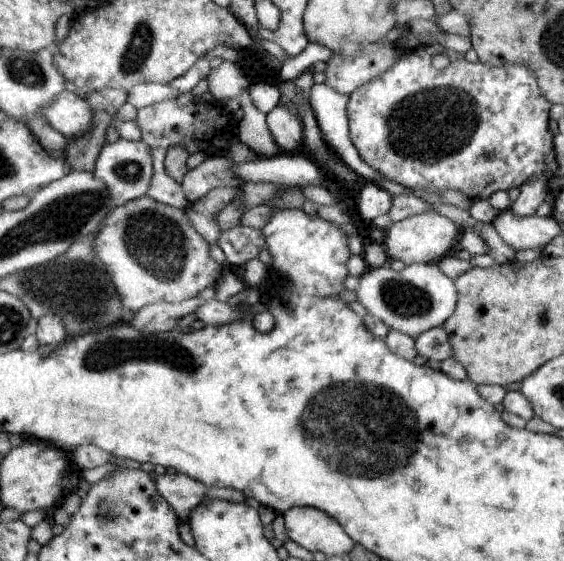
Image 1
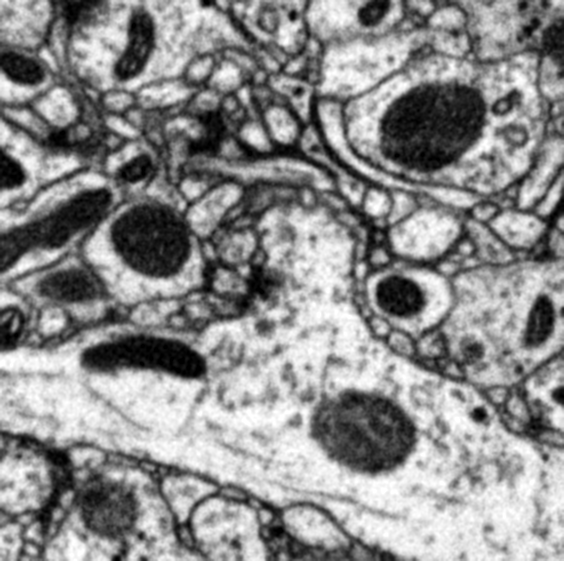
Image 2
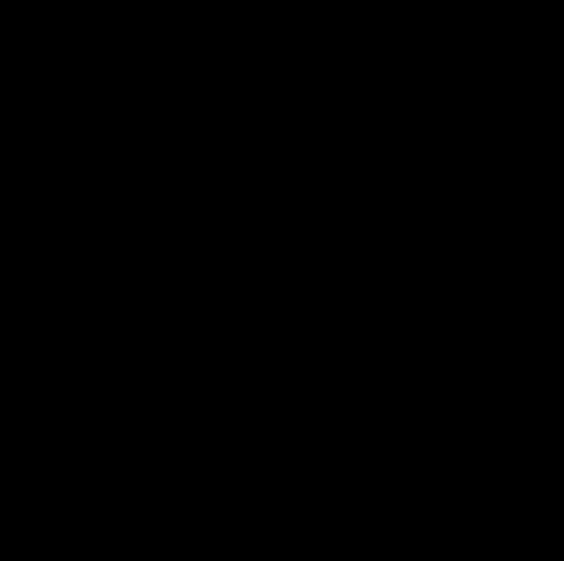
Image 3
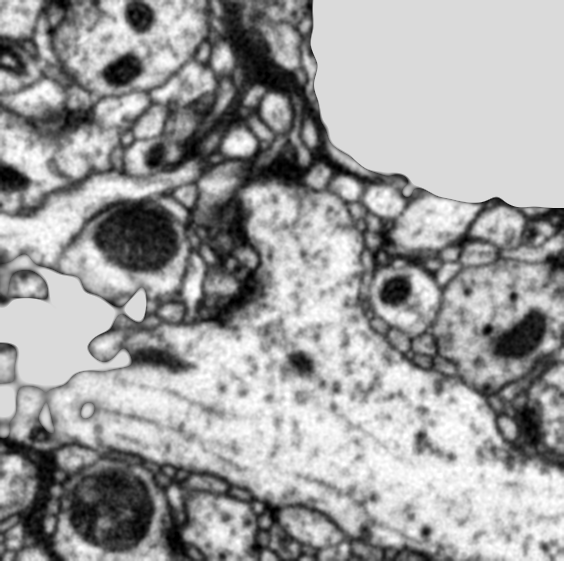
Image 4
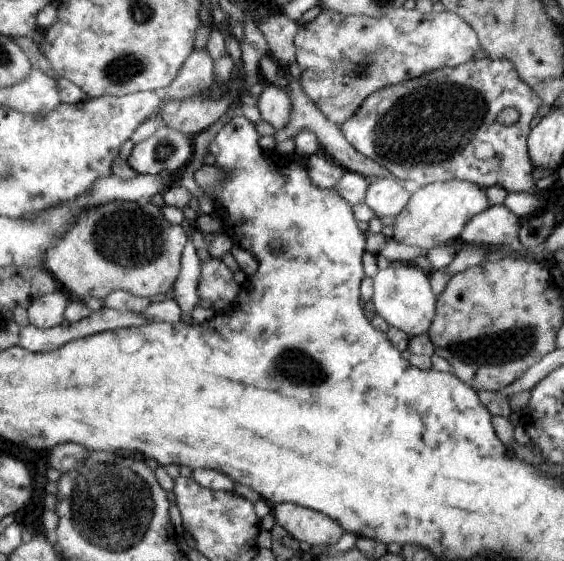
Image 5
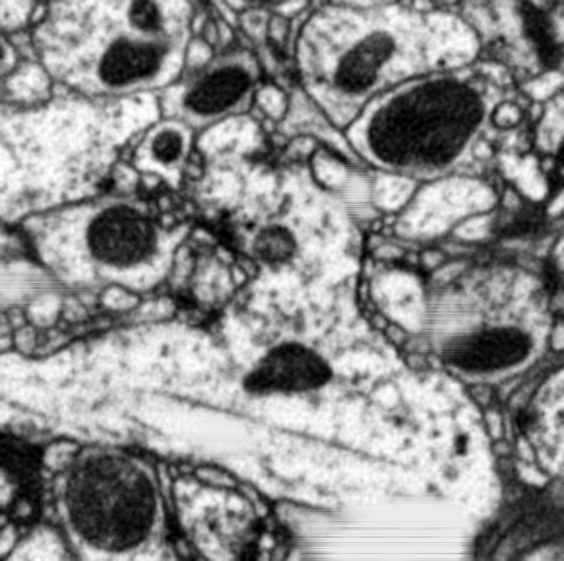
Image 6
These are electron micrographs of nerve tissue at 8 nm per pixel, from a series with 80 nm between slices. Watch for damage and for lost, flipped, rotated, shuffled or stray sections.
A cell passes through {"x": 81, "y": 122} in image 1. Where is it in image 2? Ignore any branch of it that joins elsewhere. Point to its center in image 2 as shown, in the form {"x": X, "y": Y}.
{"x": 59, "y": 108}

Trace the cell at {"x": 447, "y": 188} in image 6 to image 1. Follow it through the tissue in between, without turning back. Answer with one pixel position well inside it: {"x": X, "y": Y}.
{"x": 426, "y": 237}

